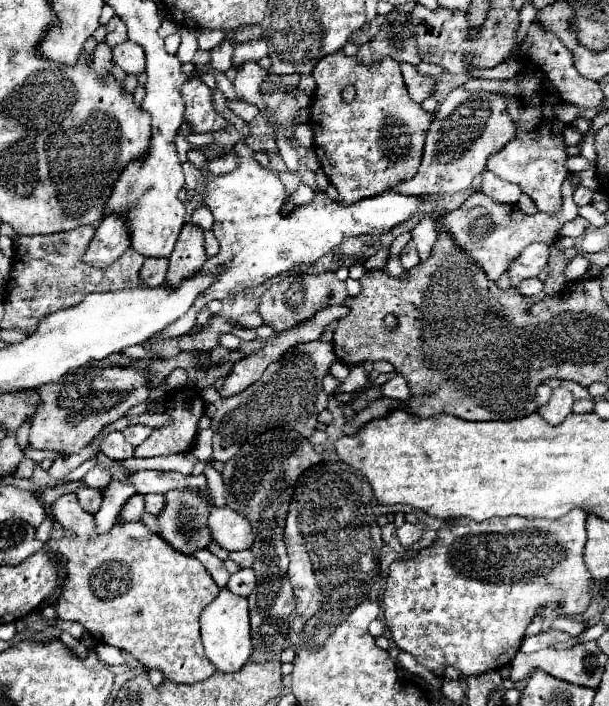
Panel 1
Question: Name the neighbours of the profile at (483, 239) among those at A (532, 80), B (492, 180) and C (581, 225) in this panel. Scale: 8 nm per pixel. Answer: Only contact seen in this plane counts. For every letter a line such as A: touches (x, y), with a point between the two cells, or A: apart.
A: touches (550, 213)
B: touches (495, 200)
C: touches (564, 224)

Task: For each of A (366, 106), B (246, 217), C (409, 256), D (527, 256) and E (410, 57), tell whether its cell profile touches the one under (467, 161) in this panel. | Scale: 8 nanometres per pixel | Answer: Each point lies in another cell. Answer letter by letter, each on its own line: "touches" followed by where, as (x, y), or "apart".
A: touches (421, 156)
B: touches (404, 193)
C: apart
D: apart
E: apart

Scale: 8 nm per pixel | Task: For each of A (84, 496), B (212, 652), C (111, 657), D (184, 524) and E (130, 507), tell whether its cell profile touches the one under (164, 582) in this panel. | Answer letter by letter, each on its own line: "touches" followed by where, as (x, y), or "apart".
A: touches (81, 506)
B: touches (201, 636)
C: touches (112, 646)
D: touches (173, 546)
E: touches (128, 521)

